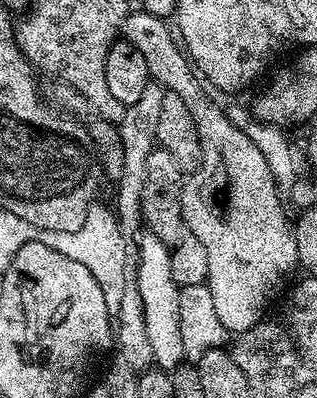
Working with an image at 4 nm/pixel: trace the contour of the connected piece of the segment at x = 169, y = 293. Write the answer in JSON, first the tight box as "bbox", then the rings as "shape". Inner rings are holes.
{"bbox":[136,233,185,370],"shape":[[[146,233],[140,241],[140,261],[136,284],[143,299],[147,332],[150,336],[153,362],[161,369],[176,370],[185,360],[178,317],[179,287],[173,280],[170,268],[172,260],[169,246],[156,236]]]}

